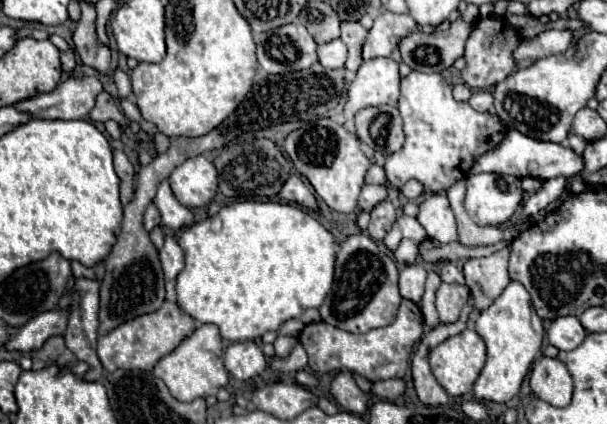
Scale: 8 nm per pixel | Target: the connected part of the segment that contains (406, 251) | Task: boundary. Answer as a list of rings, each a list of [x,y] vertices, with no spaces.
[[[402,240],[398,250],[394,252],[394,258],[400,266],[408,266],[408,264],[414,264],[416,258],[418,258],[418,244],[416,242],[410,242],[410,240]]]

